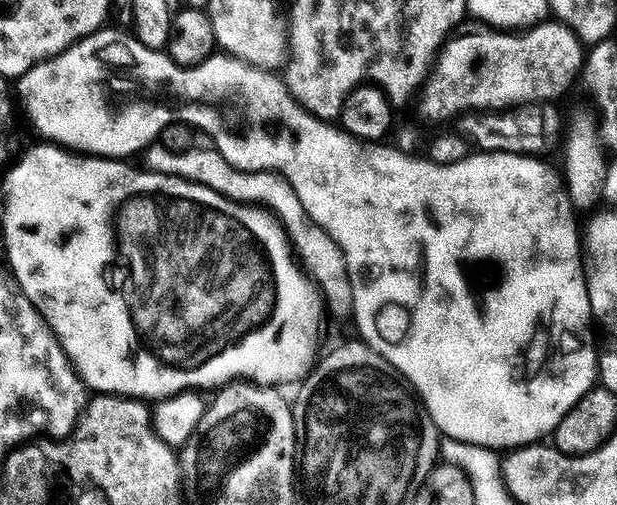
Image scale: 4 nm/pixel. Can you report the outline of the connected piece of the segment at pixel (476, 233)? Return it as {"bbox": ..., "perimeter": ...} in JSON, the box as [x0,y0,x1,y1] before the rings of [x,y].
{"bbox":[19,34,599,449],"perimeter":[[[132,34],[121,35],[118,39],[113,39],[110,43],[105,43],[100,47],[97,43],[92,43],[92,38],[86,37],[76,45],[70,45],[56,56],[52,61],[44,61],[38,63],[36,66],[30,68],[26,75],[20,76],[19,83],[21,83],[21,95],[25,98],[25,111],[29,114],[29,119],[33,122],[33,127],[42,135],[42,140],[48,141],[50,144],[63,147],[73,153],[84,153],[89,157],[104,157],[106,159],[119,159],[122,161],[128,160],[128,155],[140,156],[146,148],[152,147],[158,140],[160,135],[168,129],[172,123],[186,123],[189,127],[198,127],[203,134],[209,135],[212,146],[226,159],[231,166],[237,167],[244,172],[273,172],[280,175],[293,187],[295,193],[298,195],[299,201],[308,216],[308,220],[315,224],[322,232],[334,239],[335,243],[339,245],[339,249],[345,254],[346,268],[349,271],[350,285],[353,290],[353,309],[351,314],[352,321],[357,322],[357,327],[361,330],[360,338],[369,346],[374,347],[377,352],[382,355],[390,365],[404,379],[408,379],[413,390],[421,396],[421,401],[424,403],[429,415],[433,419],[433,424],[437,427],[438,432],[442,436],[449,436],[458,439],[461,442],[467,442],[471,445],[485,446],[494,449],[516,449],[531,443],[544,440],[546,437],[552,436],[553,430],[559,425],[559,421],[563,421],[563,417],[569,410],[571,410],[586,393],[593,390],[595,384],[599,379],[599,346],[593,340],[593,327],[595,331],[595,318],[593,316],[593,309],[591,301],[589,300],[589,285],[587,282],[587,267],[583,262],[583,235],[577,232],[577,219],[575,216],[575,208],[569,199],[569,194],[566,191],[566,184],[562,178],[557,176],[549,169],[548,165],[540,158],[532,155],[516,155],[515,153],[499,153],[498,151],[486,151],[484,153],[470,153],[464,159],[460,159],[458,163],[451,163],[447,166],[441,166],[438,163],[432,163],[428,157],[421,157],[417,161],[413,161],[413,157],[406,155],[404,152],[398,151],[394,146],[381,147],[380,142],[377,141],[362,141],[356,139],[354,135],[349,135],[340,126],[334,125],[332,122],[317,119],[313,114],[302,107],[298,103],[297,98],[289,91],[288,82],[284,78],[280,79],[280,74],[272,71],[264,71],[261,67],[253,67],[249,63],[244,63],[242,59],[237,59],[233,55],[226,55],[224,53],[214,53],[208,59],[202,61],[197,67],[180,67],[180,65],[170,59],[164,50],[152,51],[147,45],[143,45]]]}

